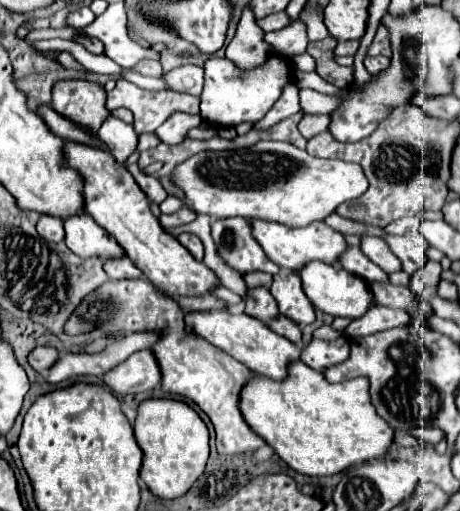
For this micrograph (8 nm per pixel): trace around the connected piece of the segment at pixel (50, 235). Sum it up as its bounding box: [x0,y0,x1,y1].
[36,215,64,241]

